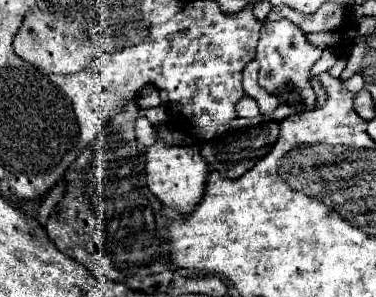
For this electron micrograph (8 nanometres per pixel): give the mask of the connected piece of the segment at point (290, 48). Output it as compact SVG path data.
M278 20L278 22L264 22L260 40L258 40L258 54L256 60L260 62L260 78L258 84L268 92L278 96L280 100L288 100L292 96L292 86L304 94L304 104L312 106L316 100L316 94L310 86L310 70L314 62L322 56L322 48L316 48L308 36L296 28L290 20Z

